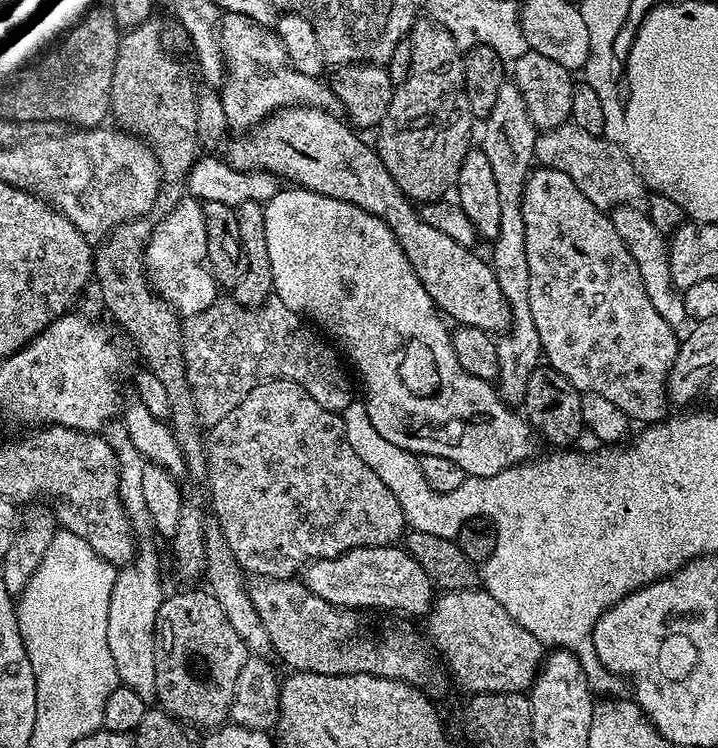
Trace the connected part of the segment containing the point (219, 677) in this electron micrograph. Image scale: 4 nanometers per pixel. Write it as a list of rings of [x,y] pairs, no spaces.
[[[211,592],[165,595],[156,615],[154,638],[156,700],[175,720],[188,726],[197,724],[203,730],[221,727],[234,702],[234,682],[249,658],[248,648]]]

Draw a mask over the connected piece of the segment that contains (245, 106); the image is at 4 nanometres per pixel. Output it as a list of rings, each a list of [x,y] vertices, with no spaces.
[[[234,12],[225,15],[221,21],[220,45],[224,51],[224,70],[226,75],[219,93],[222,107],[228,119],[229,129],[243,134],[255,129],[257,124],[267,120],[273,112],[278,112],[281,108],[295,108],[297,106],[321,108],[326,112],[335,114],[341,111],[338,98],[332,93],[331,87],[325,81],[323,84],[323,79],[302,74],[302,70],[298,70],[293,66],[283,39],[277,36],[275,31],[265,30],[250,18]]]

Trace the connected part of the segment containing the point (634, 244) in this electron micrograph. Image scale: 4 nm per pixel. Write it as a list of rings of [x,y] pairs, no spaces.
[[[620,205],[611,209],[609,213],[614,230],[618,230],[618,238],[626,242],[626,250],[630,250],[630,258],[638,266],[638,274],[642,278],[642,286],[658,314],[666,318],[666,322],[673,326],[680,326],[688,320],[684,309],[683,295],[676,289],[670,278],[670,258],[668,257],[668,240],[658,232],[648,214],[635,205]]]

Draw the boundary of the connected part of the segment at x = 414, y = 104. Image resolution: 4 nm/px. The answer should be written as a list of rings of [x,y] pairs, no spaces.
[[[417,18],[406,39],[410,42],[410,74],[406,82],[395,85],[390,98],[390,110],[382,118],[375,133],[374,147],[382,166],[390,170],[390,178],[413,202],[427,202],[447,197],[453,191],[458,170],[462,170],[462,158],[473,147],[472,123],[474,117],[466,98],[464,85],[464,52],[454,42],[450,30],[431,18]]]

